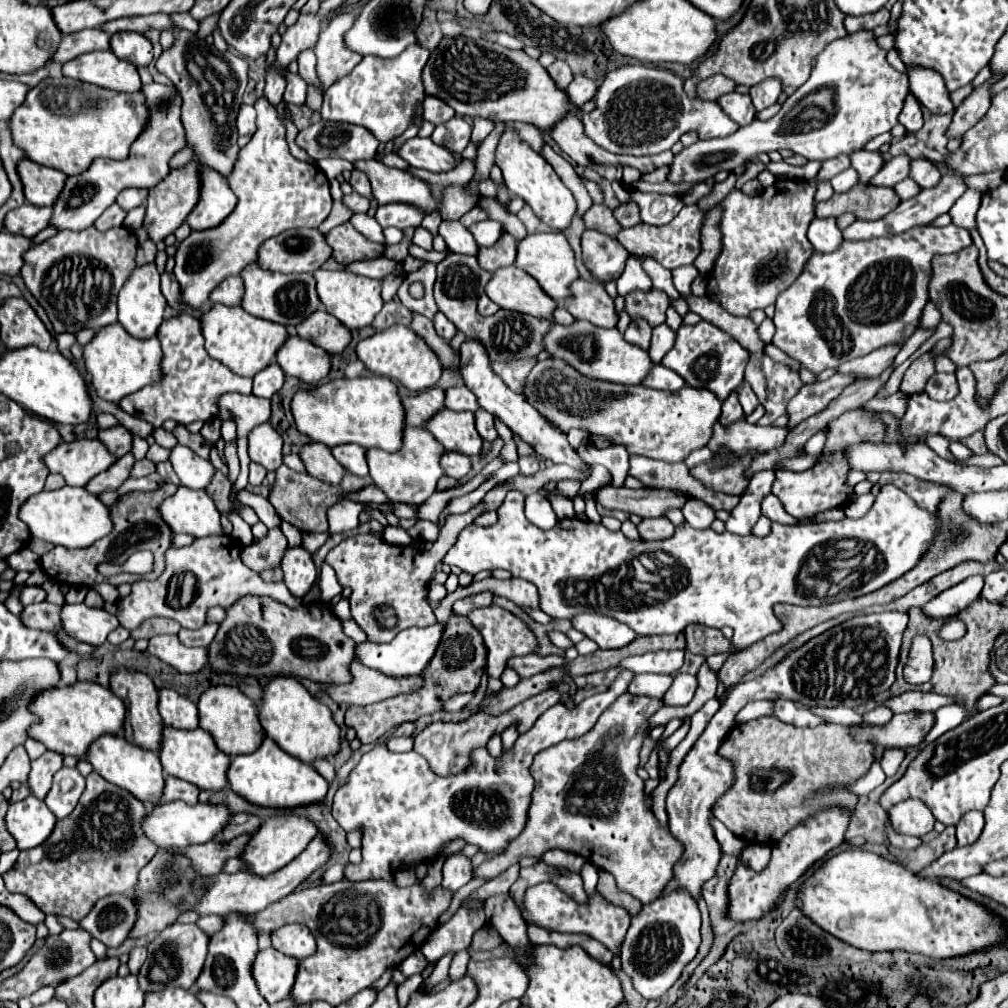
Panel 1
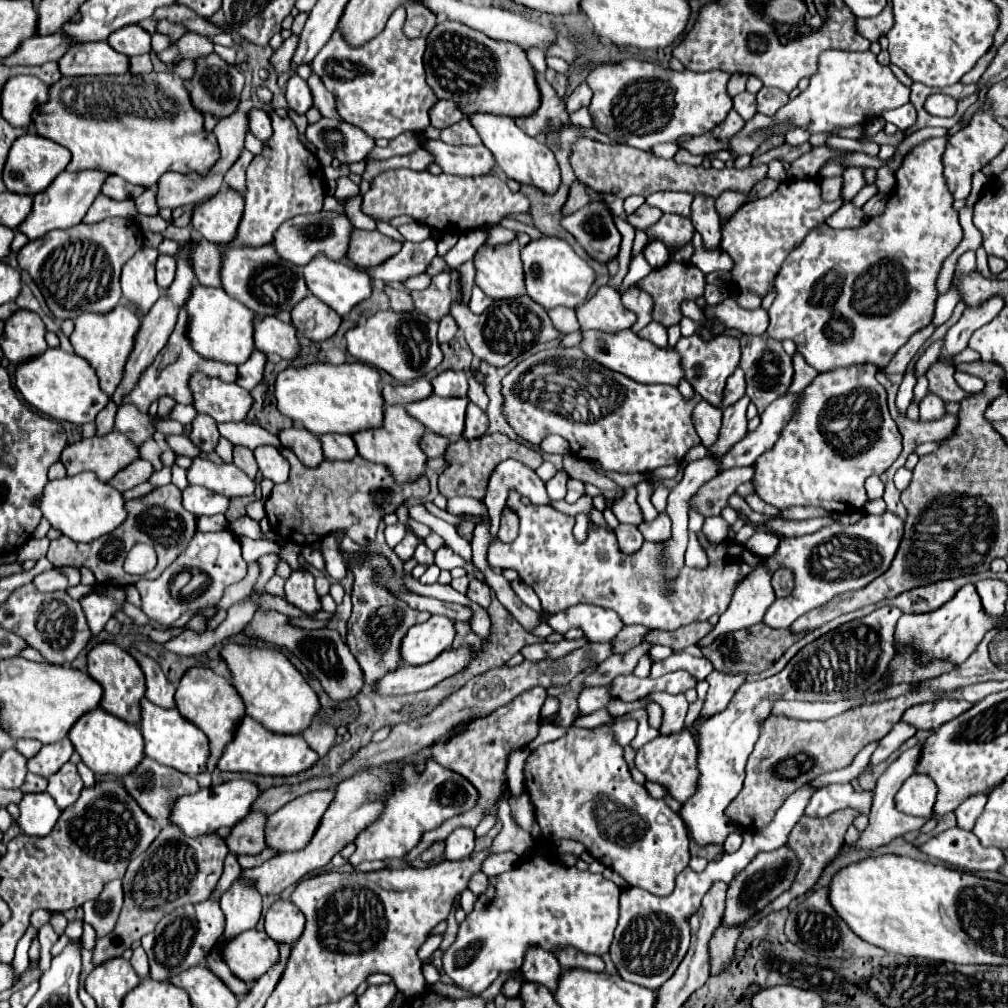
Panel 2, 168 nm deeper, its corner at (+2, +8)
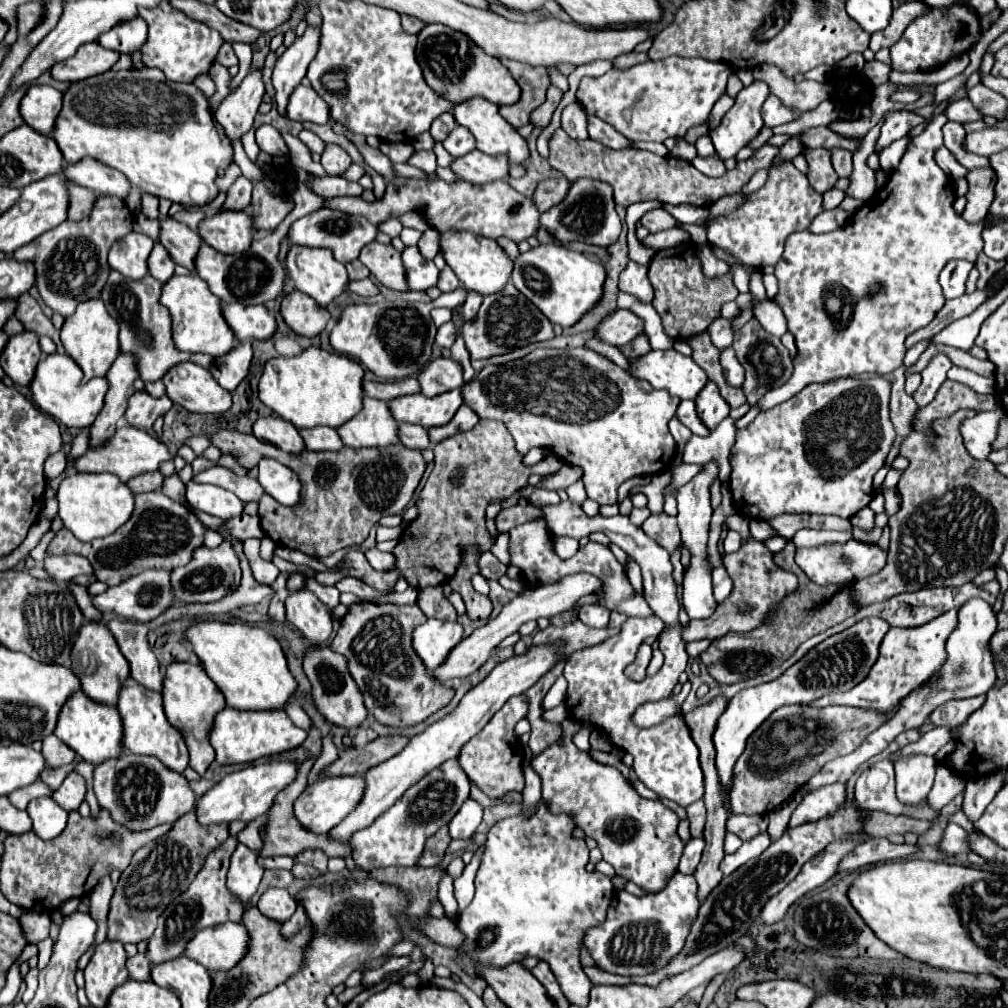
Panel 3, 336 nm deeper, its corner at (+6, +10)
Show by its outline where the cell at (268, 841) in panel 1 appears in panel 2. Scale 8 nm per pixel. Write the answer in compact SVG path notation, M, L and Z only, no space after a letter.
M324 789L324 791L310 791L310 793L304 793L296 799L292 799L290 803L286 803L280 811L272 813L266 821L266 843L268 847L274 847L278 849L280 853L286 853L286 851L298 851L298 849L304 849L310 839L314 837L318 825L320 825L320 819L324 815L324 811L330 807L332 799L334 799L336 791L334 789Z

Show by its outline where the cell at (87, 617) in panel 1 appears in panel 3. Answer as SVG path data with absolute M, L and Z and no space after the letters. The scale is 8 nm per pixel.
M148 571L148 573L140 573L136 577L130 577L128 581L116 585L116 587L108 587L104 593L96 595L92 599L92 605L102 611L102 613L114 613L120 615L124 619L132 619L132 621L152 621L156 619L166 607L172 605L172 593L170 593L170 585L168 585L168 573L170 571Z

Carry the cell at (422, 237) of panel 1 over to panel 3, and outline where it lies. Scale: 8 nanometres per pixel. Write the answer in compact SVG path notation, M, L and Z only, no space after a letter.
M416 245L414 247L406 247L402 251L402 263L404 263L404 269L406 269L408 289L424 291L424 289L436 285L438 267L434 265L434 261L424 259Z

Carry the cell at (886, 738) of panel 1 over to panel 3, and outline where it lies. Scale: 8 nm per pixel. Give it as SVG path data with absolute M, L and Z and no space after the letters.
M986 695L972 697L972 699L952 699L946 705L940 705L934 713L930 713L930 723L936 725L936 727L950 727L950 729L952 727L958 727L984 701L986 701Z

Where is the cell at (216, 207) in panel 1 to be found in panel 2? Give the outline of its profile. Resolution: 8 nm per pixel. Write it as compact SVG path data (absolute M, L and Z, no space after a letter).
M228 187L226 191L220 191L220 193L212 195L208 201L204 201L202 205L198 205L194 209L192 225L200 235L204 235L214 245L226 245L228 241L232 241L236 237L236 227L240 225L242 213L244 213L244 197Z

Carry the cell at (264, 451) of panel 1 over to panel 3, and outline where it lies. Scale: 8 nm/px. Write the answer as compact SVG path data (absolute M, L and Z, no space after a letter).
M262 457L258 463L260 485L282 505L296 505L300 501L300 479L296 473L276 459Z

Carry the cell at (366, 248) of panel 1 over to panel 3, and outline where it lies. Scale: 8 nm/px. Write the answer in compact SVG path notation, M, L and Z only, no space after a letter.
M372 241L360 251L358 257L370 273L384 285L396 291L406 291L406 281L404 281L404 265L400 261L400 251L394 249L392 245L382 245L378 241Z

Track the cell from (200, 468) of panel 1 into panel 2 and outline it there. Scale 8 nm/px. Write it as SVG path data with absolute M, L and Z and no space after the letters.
M196 457L188 469L188 481L190 485L202 485L226 497L252 495L256 489L256 483L236 465L216 465L202 457Z

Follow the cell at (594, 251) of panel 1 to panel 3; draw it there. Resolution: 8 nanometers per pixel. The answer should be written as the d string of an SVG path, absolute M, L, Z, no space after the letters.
M592 179L572 183L568 197L560 205L548 209L548 213L540 215L540 225L560 241L582 241L598 247L610 247L618 239L622 229L620 217L614 209L612 187Z

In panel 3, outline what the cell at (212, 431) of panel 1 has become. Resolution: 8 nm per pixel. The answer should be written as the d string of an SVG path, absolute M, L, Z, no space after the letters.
M220 429L210 435L210 441L222 453L234 453L248 471L258 465L260 457L272 457L298 473L302 483L300 503L284 507L264 493L258 515L264 535L278 545L298 549L312 557L326 557L338 549L362 545L382 515L404 513L426 469L422 453L404 445L390 445L386 449L344 447L340 453L304 451L292 455L256 439L252 433L240 433L236 429Z

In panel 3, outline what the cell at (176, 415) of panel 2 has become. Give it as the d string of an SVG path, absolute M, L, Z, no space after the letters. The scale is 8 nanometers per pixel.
M136 391L128 401L124 421L132 427L142 427L142 429L150 431L154 421L158 417L164 417L172 409L172 405L174 403L166 395L160 399L154 399L146 391Z

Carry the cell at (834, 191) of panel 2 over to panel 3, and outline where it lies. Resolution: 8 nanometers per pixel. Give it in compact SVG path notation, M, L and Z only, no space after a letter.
M804 149L804 155L810 165L810 171L808 171L810 185L818 193L826 193L828 189L832 189L838 175L830 163L830 153L826 149Z

